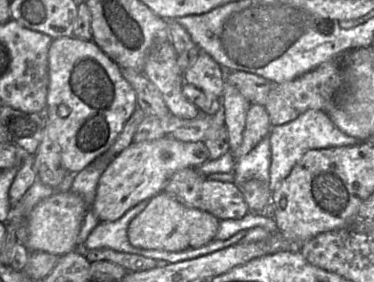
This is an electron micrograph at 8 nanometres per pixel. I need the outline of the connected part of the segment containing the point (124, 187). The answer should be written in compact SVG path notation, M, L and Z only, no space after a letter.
M160 138L132 142L112 160L101 175L90 210L100 222L116 221L139 202L161 193L166 181L176 171L188 167L198 168L207 160L209 151L202 141L183 142L173 138Z

